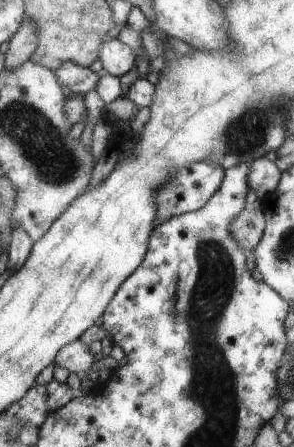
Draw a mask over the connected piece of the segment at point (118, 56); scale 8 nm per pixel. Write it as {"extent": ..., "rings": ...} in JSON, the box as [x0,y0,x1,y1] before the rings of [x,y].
{"extent":[99,38,137,77],"rings":[[[118,38],[102,43],[99,51],[99,58],[102,61],[102,74],[122,77],[133,67],[137,67],[135,51]]]}

